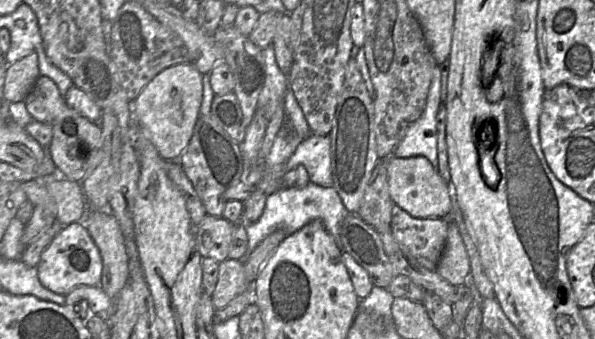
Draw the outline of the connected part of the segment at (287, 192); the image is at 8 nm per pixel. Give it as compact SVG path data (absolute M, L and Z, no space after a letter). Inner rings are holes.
M308 182L301 187L295 185L293 187L280 187L267 196L264 210L259 219L254 223L244 223L248 246L245 255L239 261L245 263L258 244L273 232L283 231L286 235L289 235L316 219L323 222L326 230L342 252L344 249L340 238L340 223L347 212L333 186L324 187Z

